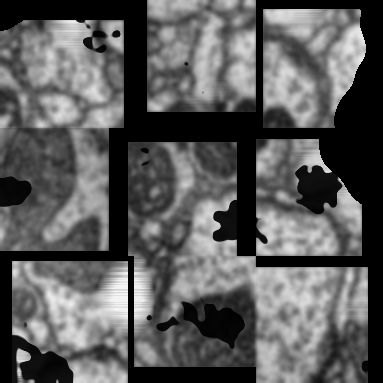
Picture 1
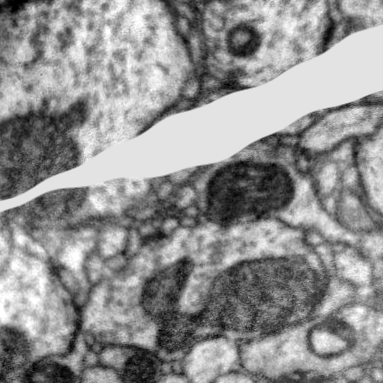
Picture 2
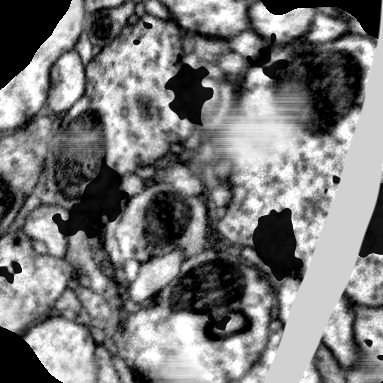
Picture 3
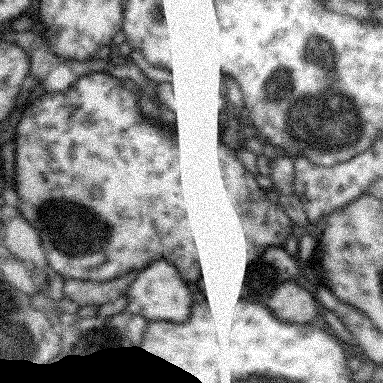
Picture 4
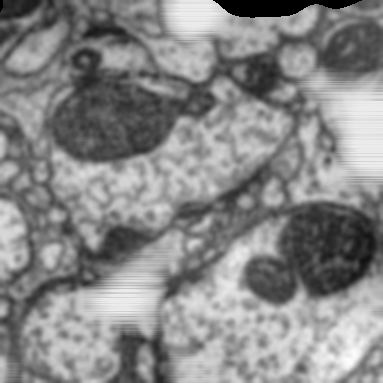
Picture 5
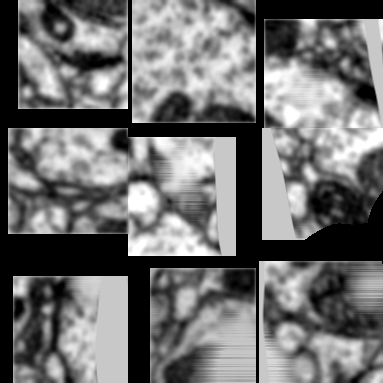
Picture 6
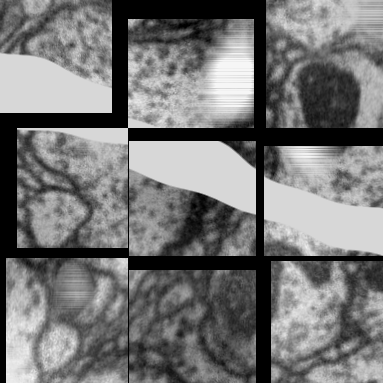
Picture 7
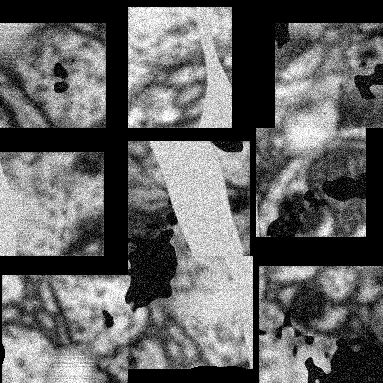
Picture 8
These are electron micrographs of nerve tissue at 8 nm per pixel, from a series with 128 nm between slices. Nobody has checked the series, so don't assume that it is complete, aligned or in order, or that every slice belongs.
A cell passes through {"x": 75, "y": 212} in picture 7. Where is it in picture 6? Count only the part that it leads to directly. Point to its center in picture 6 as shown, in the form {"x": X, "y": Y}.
{"x": 142, "y": 200}

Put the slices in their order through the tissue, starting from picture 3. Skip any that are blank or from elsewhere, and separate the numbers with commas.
3, 1, 2, 6, 5, 8, 4, 7

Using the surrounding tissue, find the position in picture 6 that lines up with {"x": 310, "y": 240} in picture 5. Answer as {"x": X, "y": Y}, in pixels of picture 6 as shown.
{"x": 334, "y": 293}

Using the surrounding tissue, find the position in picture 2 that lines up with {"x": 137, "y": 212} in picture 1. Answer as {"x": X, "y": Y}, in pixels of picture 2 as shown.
{"x": 208, "y": 213}

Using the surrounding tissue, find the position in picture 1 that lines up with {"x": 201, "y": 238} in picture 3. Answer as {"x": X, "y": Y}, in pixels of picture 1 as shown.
{"x": 183, "y": 191}

